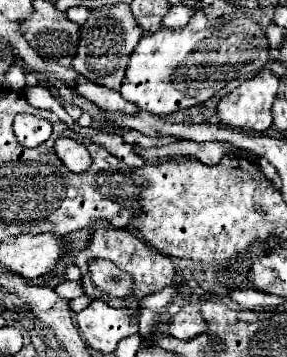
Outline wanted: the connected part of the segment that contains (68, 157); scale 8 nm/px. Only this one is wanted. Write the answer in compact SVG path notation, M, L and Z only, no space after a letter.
M57 137L53 149L55 149L55 155L59 157L59 161L73 173L83 173L91 165L91 155L89 155L87 147L75 139Z

